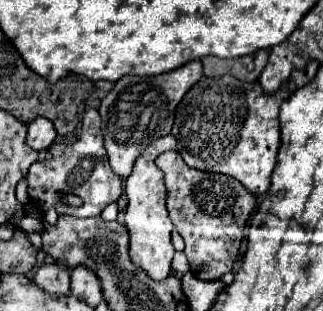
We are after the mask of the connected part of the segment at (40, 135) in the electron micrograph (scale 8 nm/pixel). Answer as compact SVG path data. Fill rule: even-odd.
M39 117L33 123L29 123L25 143L35 151L45 151L53 143L55 137L57 137L57 133L55 133L53 123L47 121L45 117Z

